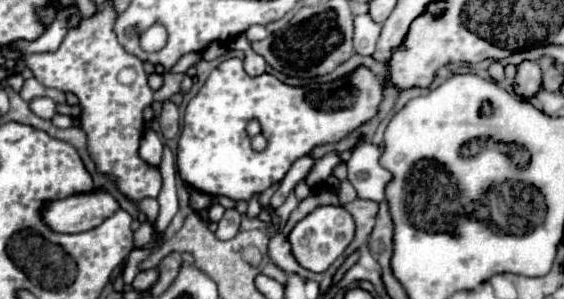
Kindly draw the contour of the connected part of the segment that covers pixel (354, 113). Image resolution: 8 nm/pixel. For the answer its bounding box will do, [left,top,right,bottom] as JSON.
[177,58,387,202]

